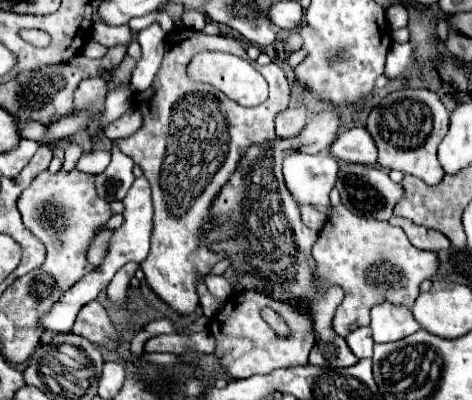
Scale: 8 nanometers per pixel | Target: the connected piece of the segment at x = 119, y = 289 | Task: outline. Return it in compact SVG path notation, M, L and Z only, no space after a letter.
M128 262L126 266L122 266L116 276L112 278L112 282L108 284L106 292L108 292L108 298L116 304L124 304L126 302L126 292L128 292L128 286L130 286L130 278L134 276L134 272L138 270L138 264L136 262Z

